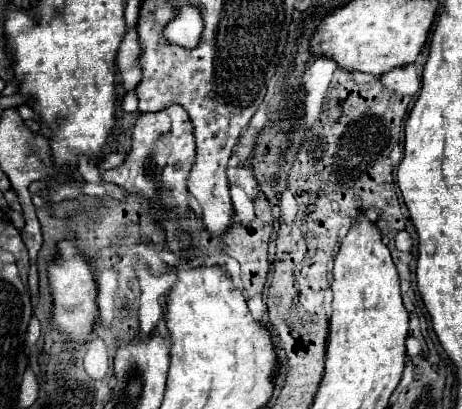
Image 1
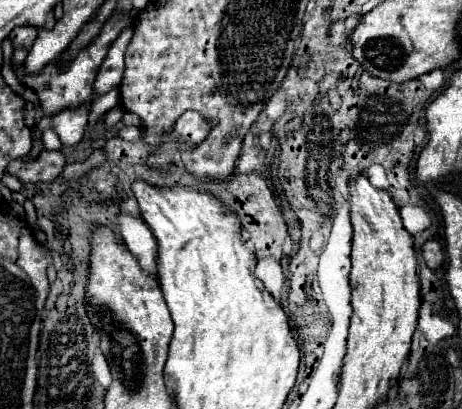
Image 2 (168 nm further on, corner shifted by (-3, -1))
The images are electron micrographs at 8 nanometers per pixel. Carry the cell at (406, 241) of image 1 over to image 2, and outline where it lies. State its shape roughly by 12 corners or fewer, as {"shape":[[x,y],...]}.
{"shape":[[428,240],[424,260],[432,270],[444,264],[446,256],[438,240]]}

